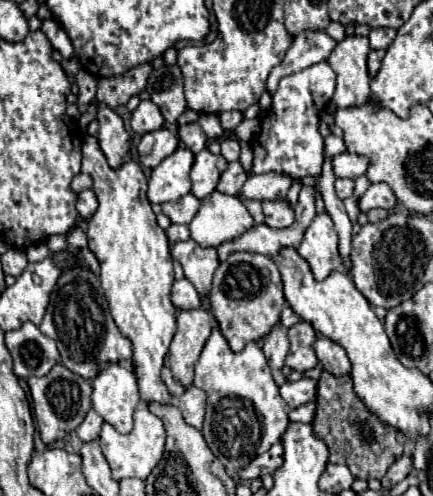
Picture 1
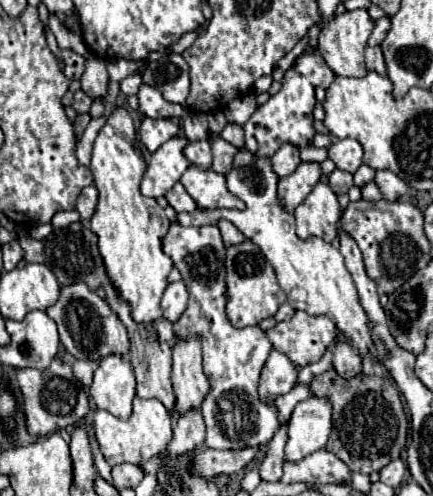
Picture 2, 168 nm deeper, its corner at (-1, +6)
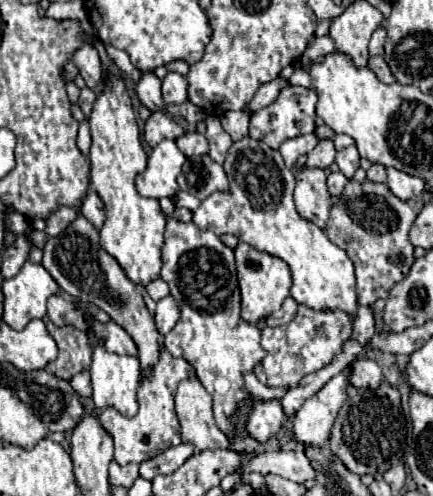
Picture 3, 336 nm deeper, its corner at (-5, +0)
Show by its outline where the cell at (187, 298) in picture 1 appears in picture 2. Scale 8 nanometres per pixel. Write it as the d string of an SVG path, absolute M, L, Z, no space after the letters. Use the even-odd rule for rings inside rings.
M179 280L179 282L173 282L165 288L163 292L163 298L161 298L161 310L163 310L163 318L169 320L169 322L177 322L179 316L185 312L187 308L187 288L185 284Z

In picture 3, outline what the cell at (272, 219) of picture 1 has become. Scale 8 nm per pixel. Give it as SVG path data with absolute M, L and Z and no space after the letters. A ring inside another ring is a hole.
M321 140L309 154L307 154L307 160L303 164L299 164L295 170L297 172L303 172L303 170L309 170L309 168L329 168L333 164L333 158L335 158L335 148L333 148L333 142L331 140Z

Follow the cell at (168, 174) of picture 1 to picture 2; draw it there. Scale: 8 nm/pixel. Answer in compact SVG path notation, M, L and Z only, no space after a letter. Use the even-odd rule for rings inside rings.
M175 136L167 140L155 154L151 154L151 160L147 164L147 170L141 180L141 194L151 198L165 196L171 186L175 186L181 178L181 174L187 170L189 162L183 156L183 148L187 144L187 138Z

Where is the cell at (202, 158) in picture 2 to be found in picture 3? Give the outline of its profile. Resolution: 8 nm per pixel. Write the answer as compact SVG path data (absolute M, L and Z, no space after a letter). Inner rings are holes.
M189 132L189 134L183 134L179 136L177 140L177 146L179 150L191 158L191 156L203 156L209 152L209 144L207 144L207 138L199 132Z

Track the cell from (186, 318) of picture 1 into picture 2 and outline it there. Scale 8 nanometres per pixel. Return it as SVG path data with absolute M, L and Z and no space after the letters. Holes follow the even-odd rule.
M189 338L175 342L171 382L175 390L175 412L187 414L187 410L199 410L209 390L209 380L201 370L199 340Z

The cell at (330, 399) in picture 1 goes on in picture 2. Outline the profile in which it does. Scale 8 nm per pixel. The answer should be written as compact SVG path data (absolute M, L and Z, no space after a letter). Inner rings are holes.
M327 370L311 382L317 396L327 396L333 406L333 430L327 440L327 450L341 458L349 470L373 472L381 470L391 460L399 458L407 438L407 418L395 382L383 376L359 374L353 380L341 378L335 370Z

